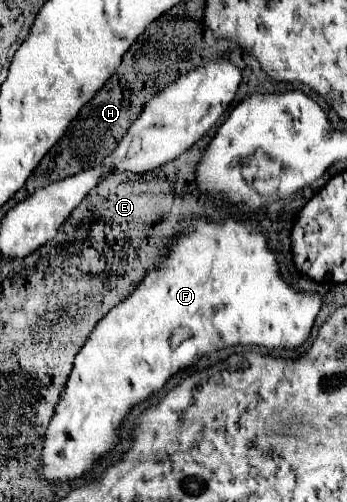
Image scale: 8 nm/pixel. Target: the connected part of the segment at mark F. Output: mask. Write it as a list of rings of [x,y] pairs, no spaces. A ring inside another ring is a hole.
[[[232,218],[222,224],[194,220],[186,228],[186,234],[174,242],[172,252],[166,256],[162,266],[148,272],[144,282],[96,324],[86,344],[76,354],[70,378],[60,394],[60,402],[44,436],[38,478],[48,484],[56,484],[78,480],[92,472],[94,466],[120,444],[120,430],[128,412],[152,394],[160,392],[174,374],[196,364],[206,354],[236,344],[264,346],[268,350],[300,348],[310,338],[320,306],[320,296],[296,292],[282,280],[276,256],[270,252],[268,240],[254,222],[236,222]],[[178,326],[192,328],[196,356],[178,356],[178,350],[170,348],[168,338]]]

